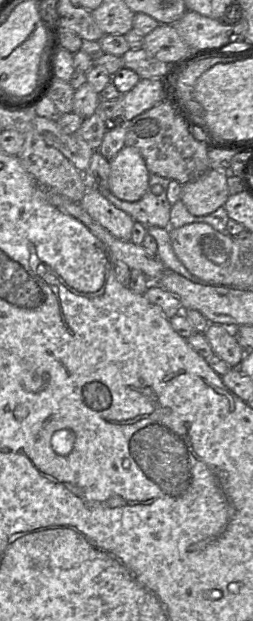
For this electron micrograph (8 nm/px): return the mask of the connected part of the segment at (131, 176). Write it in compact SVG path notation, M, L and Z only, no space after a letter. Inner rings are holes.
M124 146L111 160L108 189L118 199L135 202L148 189L150 172L139 151Z

